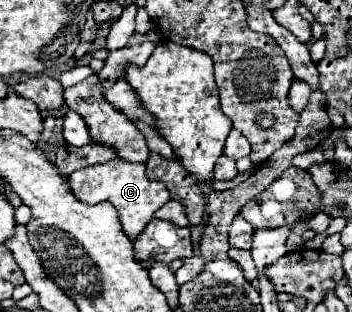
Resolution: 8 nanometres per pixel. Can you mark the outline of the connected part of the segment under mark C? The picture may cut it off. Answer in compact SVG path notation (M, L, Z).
M122 158L98 166L80 168L72 176L68 176L68 184L72 188L72 194L84 204L110 202L118 210L122 230L130 240L136 240L144 230L144 226L154 218L154 212L170 200L170 192L164 186L164 182L148 180L146 164L132 164L124 162Z

